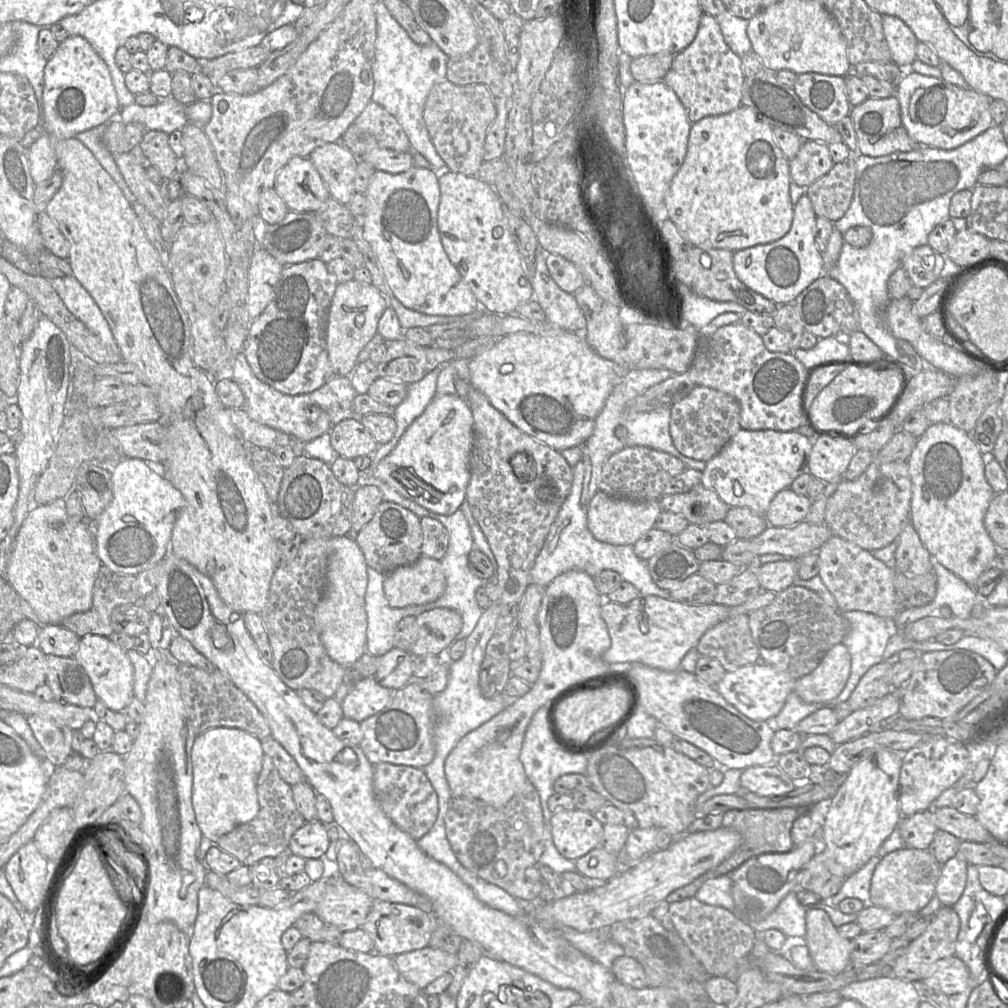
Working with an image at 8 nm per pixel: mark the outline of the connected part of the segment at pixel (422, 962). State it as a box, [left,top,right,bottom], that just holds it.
[393,946,457,990]

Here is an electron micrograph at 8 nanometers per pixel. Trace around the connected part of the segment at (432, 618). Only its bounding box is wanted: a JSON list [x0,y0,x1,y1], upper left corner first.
[409,608,463,656]

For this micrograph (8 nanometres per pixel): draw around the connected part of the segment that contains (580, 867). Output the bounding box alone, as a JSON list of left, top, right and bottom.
[574,846,618,880]

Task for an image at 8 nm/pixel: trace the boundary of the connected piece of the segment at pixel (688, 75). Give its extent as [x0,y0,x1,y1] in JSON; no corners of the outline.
[664,13,745,123]

